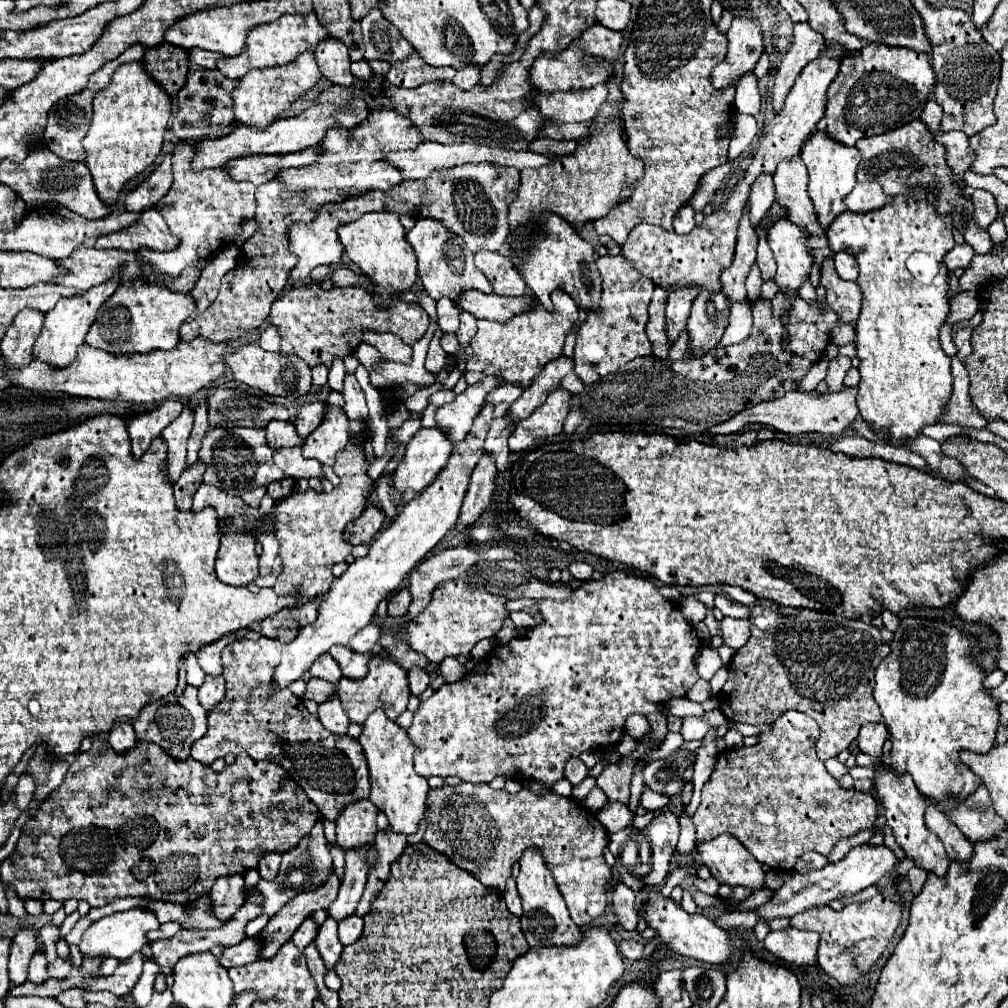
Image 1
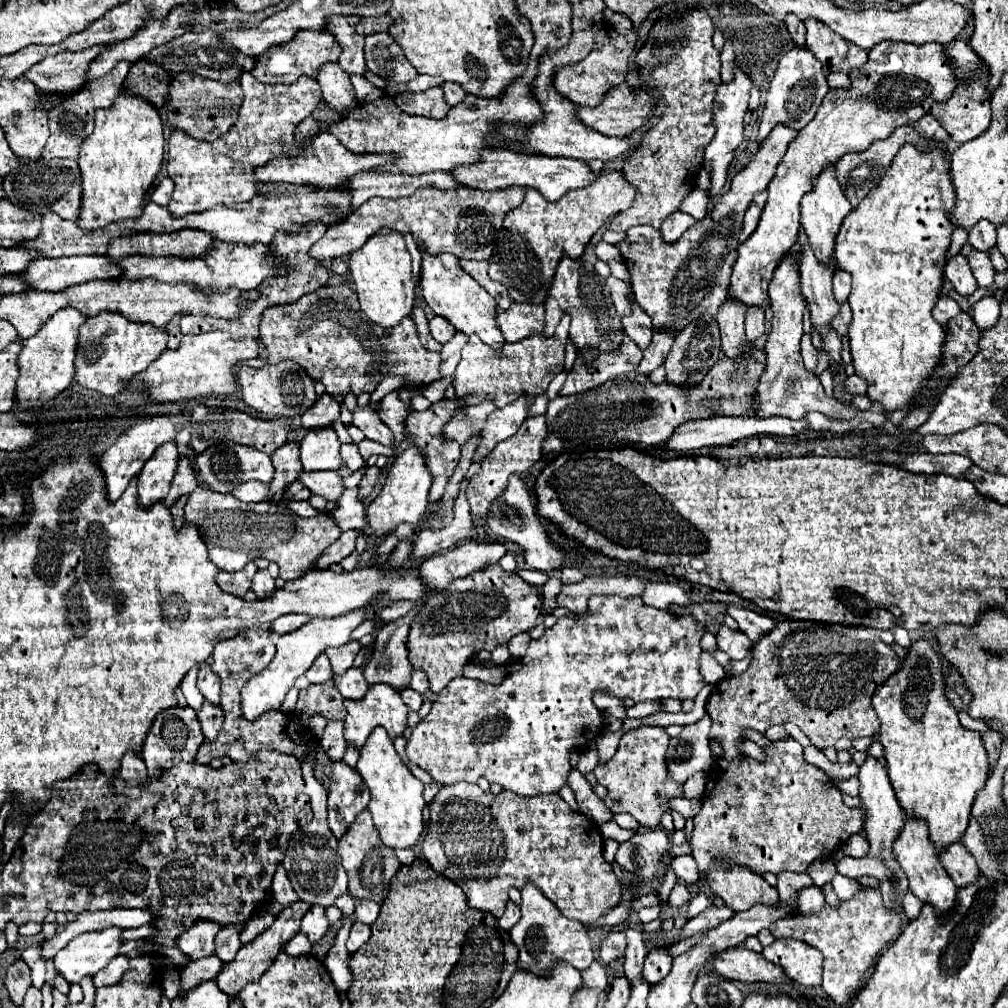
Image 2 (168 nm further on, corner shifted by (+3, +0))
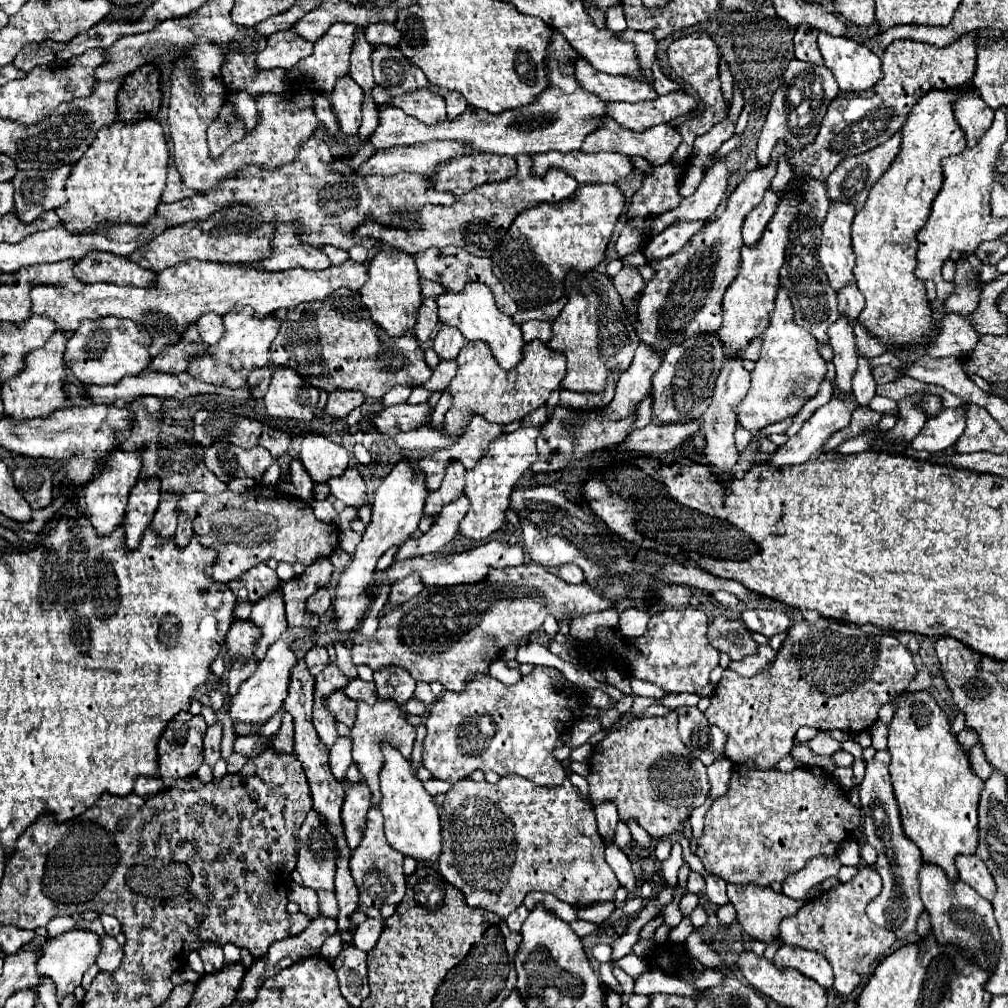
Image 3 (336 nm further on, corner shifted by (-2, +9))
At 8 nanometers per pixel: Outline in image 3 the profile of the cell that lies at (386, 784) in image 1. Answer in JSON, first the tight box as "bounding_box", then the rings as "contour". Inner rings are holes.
{"bounding_box":[379,743,441,863],"contour":[[[383,743],[381,751],[385,755],[385,765],[379,773],[383,795],[379,809],[385,817],[385,837],[389,845],[405,857],[435,863],[441,855],[441,825],[437,805],[433,797],[423,789],[423,781],[411,773],[411,763],[401,753],[397,753],[397,749]]]}

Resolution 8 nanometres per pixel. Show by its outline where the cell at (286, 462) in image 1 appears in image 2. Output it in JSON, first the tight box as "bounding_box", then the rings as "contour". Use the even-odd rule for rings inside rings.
{"bounding_box":[298,472,342,500],"contour":[[[300,472],[298,482],[302,482],[310,492],[324,496],[326,500],[338,500],[342,494],[342,478],[338,472]]]}

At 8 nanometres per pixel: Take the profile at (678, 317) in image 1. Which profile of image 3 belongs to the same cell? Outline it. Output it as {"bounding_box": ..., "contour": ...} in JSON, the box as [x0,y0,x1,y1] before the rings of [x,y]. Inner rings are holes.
{"bounding_box":[605,345,663,421],"contour":[[[639,345],[635,351],[635,357],[631,361],[631,367],[619,377],[615,397],[605,409],[605,419],[619,421],[639,407],[639,403],[649,395],[651,391],[651,377],[659,369],[663,355],[655,353],[649,345]]]}

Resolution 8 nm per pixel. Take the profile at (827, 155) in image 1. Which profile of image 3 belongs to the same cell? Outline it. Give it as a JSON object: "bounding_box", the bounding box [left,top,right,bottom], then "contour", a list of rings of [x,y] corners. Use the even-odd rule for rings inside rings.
{"bounding_box":[819,203,855,291],"contour":[[[831,203],[823,223],[823,241],[819,247],[819,263],[827,273],[829,285],[839,291],[845,285],[855,285],[853,267],[855,253],[851,245],[851,223],[855,209],[849,203]]]}

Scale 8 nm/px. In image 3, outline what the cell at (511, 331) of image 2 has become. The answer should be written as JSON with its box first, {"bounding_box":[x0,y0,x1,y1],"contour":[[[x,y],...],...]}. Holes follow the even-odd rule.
{"bounding_box":[521,321,553,343],"contour":[[[527,321],[527,323],[521,325],[521,329],[523,329],[525,341],[539,339],[539,341],[547,343],[551,339],[551,333],[553,333],[551,323],[543,323],[543,321]]]}

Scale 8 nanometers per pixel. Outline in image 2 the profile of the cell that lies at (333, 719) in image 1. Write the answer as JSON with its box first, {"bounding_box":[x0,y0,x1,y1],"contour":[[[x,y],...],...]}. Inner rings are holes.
{"bounding_box":[320,720,346,760],"contour":[[[328,720],[320,744],[324,746],[324,750],[332,760],[340,760],[344,756],[346,742],[344,742],[344,726],[340,720]]]}

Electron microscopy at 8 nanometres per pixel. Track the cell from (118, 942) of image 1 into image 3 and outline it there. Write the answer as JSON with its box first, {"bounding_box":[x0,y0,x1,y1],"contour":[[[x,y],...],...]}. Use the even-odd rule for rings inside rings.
{"bounding_box":[37,931,101,1003],"contour":[[[69,931],[57,937],[49,937],[43,943],[43,953],[37,959],[37,973],[39,973],[39,979],[49,977],[53,981],[57,989],[57,1003],[61,1003],[67,995],[73,995],[75,987],[81,985],[81,977],[95,963],[99,949],[101,949],[99,935],[93,931]]]}

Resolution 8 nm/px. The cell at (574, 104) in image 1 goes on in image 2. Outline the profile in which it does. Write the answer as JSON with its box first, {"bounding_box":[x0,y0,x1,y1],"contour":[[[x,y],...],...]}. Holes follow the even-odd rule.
{"bounding_box":[576,82,654,136],"contour":[[[622,82],[604,94],[600,106],[576,106],[576,116],[588,124],[588,128],[604,136],[628,136],[632,130],[644,126],[644,118],[650,114],[654,100],[644,92],[632,92]]]}

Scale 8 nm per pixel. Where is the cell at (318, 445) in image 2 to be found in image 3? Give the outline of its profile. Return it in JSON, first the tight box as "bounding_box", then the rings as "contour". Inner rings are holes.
{"bounding_box":[299,433,349,483],"contour":[[[307,433],[303,437],[299,459],[315,483],[327,483],[349,467],[349,451],[319,433]]]}

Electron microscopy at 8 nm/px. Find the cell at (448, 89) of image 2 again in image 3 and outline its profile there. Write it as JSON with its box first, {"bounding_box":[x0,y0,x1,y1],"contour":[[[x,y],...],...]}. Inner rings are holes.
{"bounding_box":[443,93,467,119],"contour":[[[445,93],[443,95],[445,97],[445,103],[447,103],[447,119],[457,119],[457,115],[459,113],[465,113],[465,109],[467,109],[467,103],[465,103],[465,99],[461,97],[461,93]]]}

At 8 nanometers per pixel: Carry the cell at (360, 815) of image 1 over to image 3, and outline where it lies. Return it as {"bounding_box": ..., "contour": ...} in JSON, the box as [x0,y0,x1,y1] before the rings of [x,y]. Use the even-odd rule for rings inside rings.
{"bounding_box":[351,807,405,907],"contour":[[[371,807],[367,813],[367,829],[363,833],[361,845],[351,853],[351,873],[359,887],[361,903],[367,907],[383,907],[383,905],[399,905],[405,895],[405,873],[403,873],[403,855],[397,853],[387,841],[383,833],[383,815],[377,807]]]}

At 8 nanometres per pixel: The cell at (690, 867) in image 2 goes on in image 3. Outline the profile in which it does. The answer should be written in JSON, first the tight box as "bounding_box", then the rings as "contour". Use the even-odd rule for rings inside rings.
{"bounding_box":[687,871,705,895],"contour":[[[691,871],[689,879],[687,879],[687,891],[695,893],[695,895],[701,895],[705,891],[705,879],[699,873],[693,873]]]}

